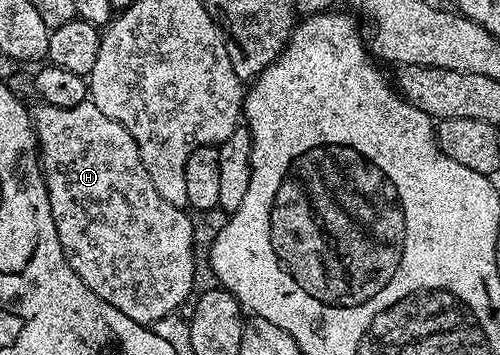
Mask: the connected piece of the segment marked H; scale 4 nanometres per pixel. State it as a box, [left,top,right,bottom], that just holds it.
[33,102,195,325]

